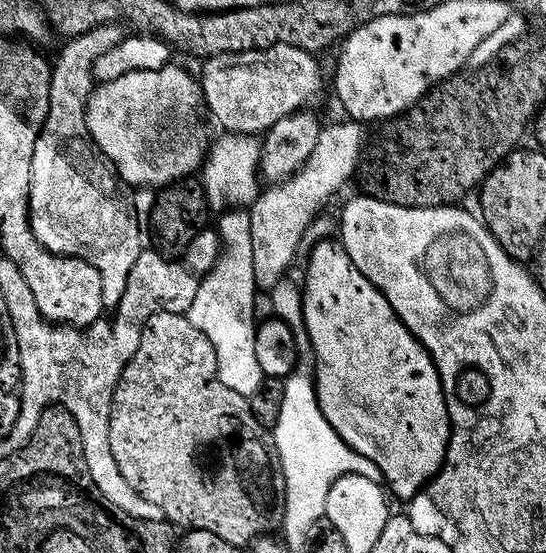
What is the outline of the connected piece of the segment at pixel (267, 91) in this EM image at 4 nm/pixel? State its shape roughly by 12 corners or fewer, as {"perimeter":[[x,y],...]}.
{"perimeter":[[279,43],[214,54],[201,97],[222,131],[260,135],[308,107],[318,59]]}

